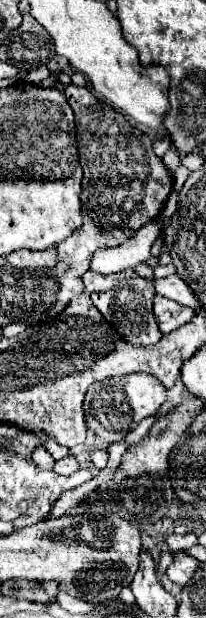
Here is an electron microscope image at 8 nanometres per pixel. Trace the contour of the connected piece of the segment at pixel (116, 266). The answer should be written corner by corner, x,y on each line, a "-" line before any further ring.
156,217
156,221
142,225
142,229
122,245
110,247
110,249
98,249
90,261
90,271
112,275
126,269
134,269
138,263
148,261
152,257
150,247
158,239
162,223
164,223
164,217

